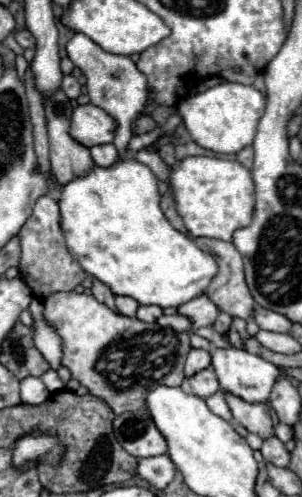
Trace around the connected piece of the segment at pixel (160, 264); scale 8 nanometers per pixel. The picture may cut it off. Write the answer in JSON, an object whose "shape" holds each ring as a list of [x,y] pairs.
{"shape":[[[136,158],[118,160],[108,168],[92,166],[88,174],[62,186],[58,204],[62,214],[60,228],[64,232],[68,252],[86,274],[106,284],[116,296],[132,296],[140,304],[156,304],[160,308],[178,308],[200,296],[216,274],[216,260],[208,252],[202,252],[186,234],[174,230],[164,218],[160,210],[158,178]]]}

